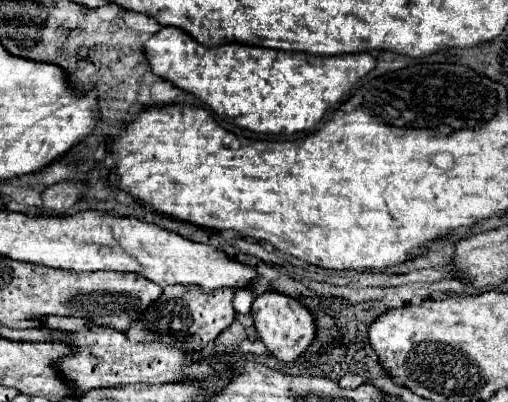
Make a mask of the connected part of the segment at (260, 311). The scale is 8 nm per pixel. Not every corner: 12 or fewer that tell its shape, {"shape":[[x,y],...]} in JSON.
{"shape":[[275,290],[251,306],[259,340],[297,360],[317,336],[311,310]]}

